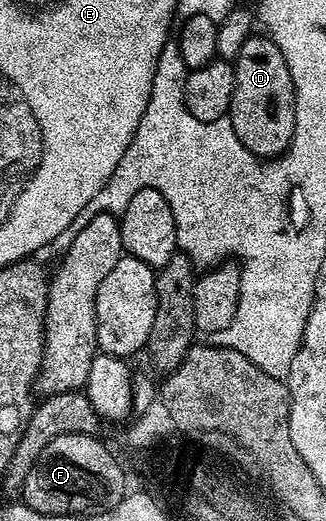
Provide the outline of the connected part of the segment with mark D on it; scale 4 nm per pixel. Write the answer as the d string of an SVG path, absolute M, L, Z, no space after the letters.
M250 37L233 60L235 84L229 118L241 145L266 160L287 150L295 136L295 82L281 49L269 37Z

